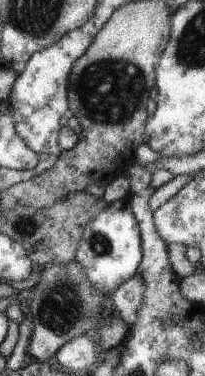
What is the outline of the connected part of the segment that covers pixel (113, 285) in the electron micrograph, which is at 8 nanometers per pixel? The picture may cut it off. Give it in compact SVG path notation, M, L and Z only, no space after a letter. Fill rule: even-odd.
M128 197L105 208L86 226L75 260L80 262L88 279L103 296L109 296L118 286L137 274L142 261L140 226L129 207Z

